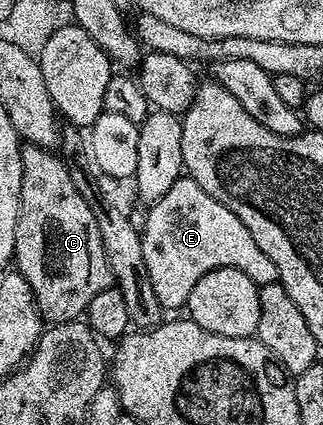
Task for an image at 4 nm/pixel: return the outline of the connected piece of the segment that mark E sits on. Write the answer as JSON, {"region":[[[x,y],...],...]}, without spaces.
{"region":[[[189,175],[179,177],[160,200],[147,209],[150,210],[146,213],[146,226],[140,229],[144,263],[148,263],[148,279],[152,279],[152,291],[156,291],[163,310],[181,310],[188,295],[192,295],[192,287],[196,287],[208,271],[239,269],[260,287],[277,282],[276,263],[256,247],[256,239],[252,239],[248,227]]]}

